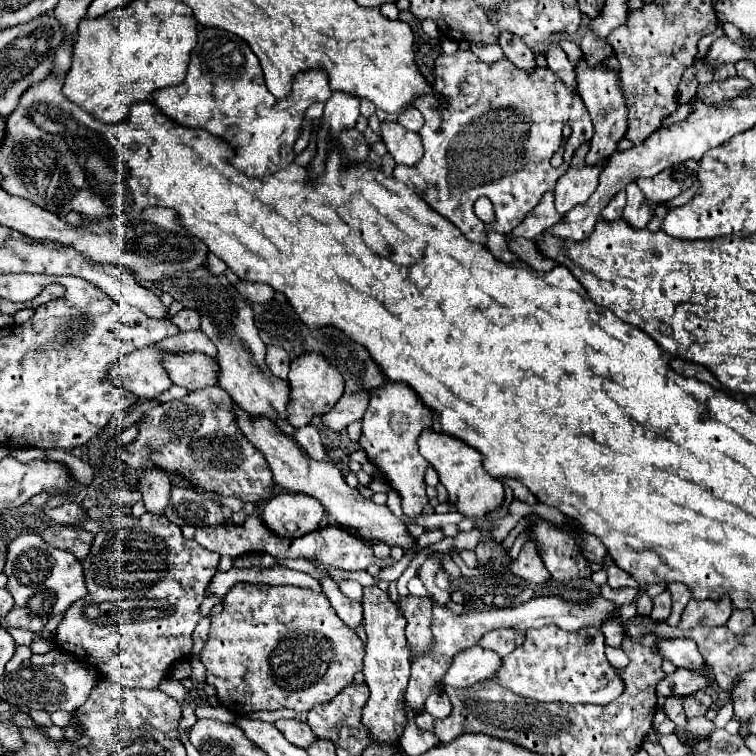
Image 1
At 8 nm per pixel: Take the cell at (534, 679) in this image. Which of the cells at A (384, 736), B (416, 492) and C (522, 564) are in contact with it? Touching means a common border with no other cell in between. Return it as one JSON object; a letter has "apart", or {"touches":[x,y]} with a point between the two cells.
{"A":"apart","B":"apart","C":"apart"}

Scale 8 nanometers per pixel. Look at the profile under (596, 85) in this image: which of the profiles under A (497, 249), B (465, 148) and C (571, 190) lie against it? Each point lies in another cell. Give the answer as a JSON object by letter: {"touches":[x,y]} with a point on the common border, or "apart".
{"A":"apart","B":{"touches":[587,113]},"C":{"touches":[585,160]}}

